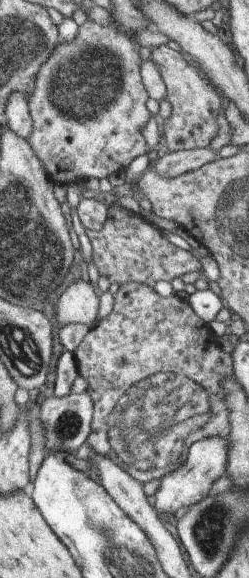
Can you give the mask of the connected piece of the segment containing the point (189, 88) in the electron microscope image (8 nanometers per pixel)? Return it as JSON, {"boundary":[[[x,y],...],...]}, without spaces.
{"boundary":[[[166,45],[150,47],[147,58],[155,64],[165,85],[165,99],[170,103],[171,113],[168,119],[160,121],[161,135],[170,152],[206,148],[216,134],[216,115],[223,111],[225,101],[210,83],[200,74],[197,67],[190,67],[176,51]]]}

